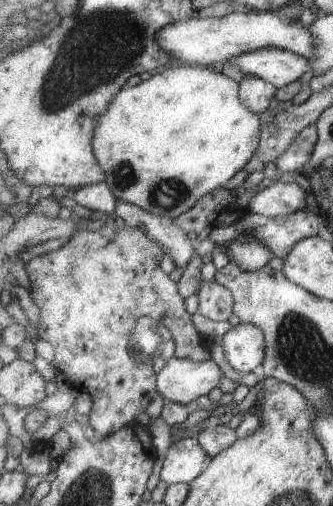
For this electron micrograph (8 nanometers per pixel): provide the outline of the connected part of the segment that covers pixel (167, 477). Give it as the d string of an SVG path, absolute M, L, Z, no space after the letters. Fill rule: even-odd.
M196 435L183 438L169 447L159 480L168 485L190 485L204 473L211 461Z

